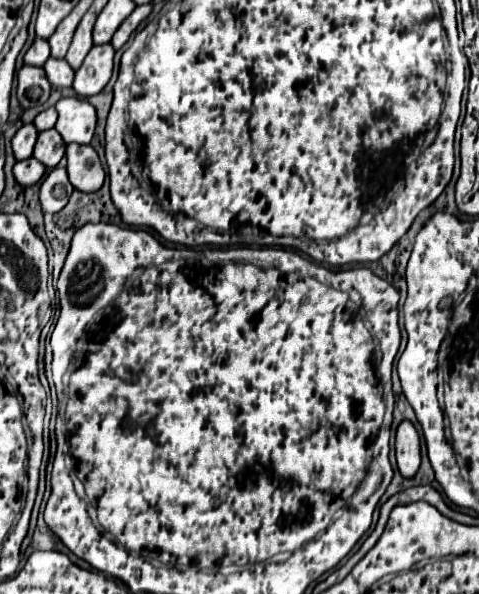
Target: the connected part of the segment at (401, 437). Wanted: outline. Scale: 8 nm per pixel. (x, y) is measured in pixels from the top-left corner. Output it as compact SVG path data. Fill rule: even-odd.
M401 421L397 427L395 435L395 457L397 457L397 467L403 477L413 477L419 469L421 455L419 455L419 433L413 427L411 421Z

